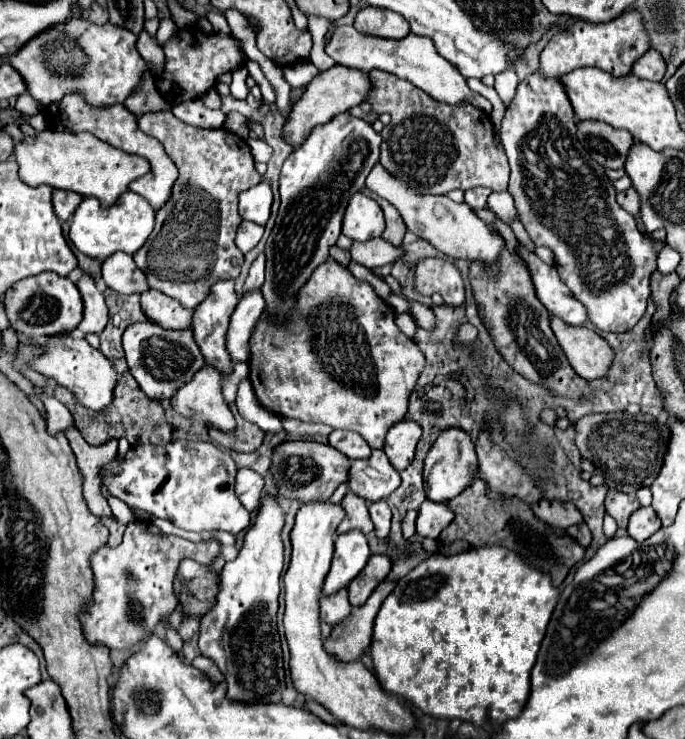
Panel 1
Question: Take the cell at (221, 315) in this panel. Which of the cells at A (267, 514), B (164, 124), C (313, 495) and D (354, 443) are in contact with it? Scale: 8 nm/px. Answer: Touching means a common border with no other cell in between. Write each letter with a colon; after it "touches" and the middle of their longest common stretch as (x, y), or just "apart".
A: apart
B: touches (209, 290)
C: apart
D: apart

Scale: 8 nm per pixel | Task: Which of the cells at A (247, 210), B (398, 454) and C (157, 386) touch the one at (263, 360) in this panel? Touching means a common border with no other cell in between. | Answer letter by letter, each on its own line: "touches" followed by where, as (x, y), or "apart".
A: apart
B: touches (389, 429)
C: apart

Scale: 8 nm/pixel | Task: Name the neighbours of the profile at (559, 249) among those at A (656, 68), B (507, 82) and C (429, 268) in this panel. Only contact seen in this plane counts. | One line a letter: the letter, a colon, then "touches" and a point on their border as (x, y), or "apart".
A: touches (637, 59)
B: touches (514, 95)
C: apart

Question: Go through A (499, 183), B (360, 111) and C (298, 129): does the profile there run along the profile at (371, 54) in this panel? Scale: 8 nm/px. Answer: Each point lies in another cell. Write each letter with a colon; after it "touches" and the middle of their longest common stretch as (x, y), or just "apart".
A: touches (428, 93)
B: apart
C: touches (351, 67)

